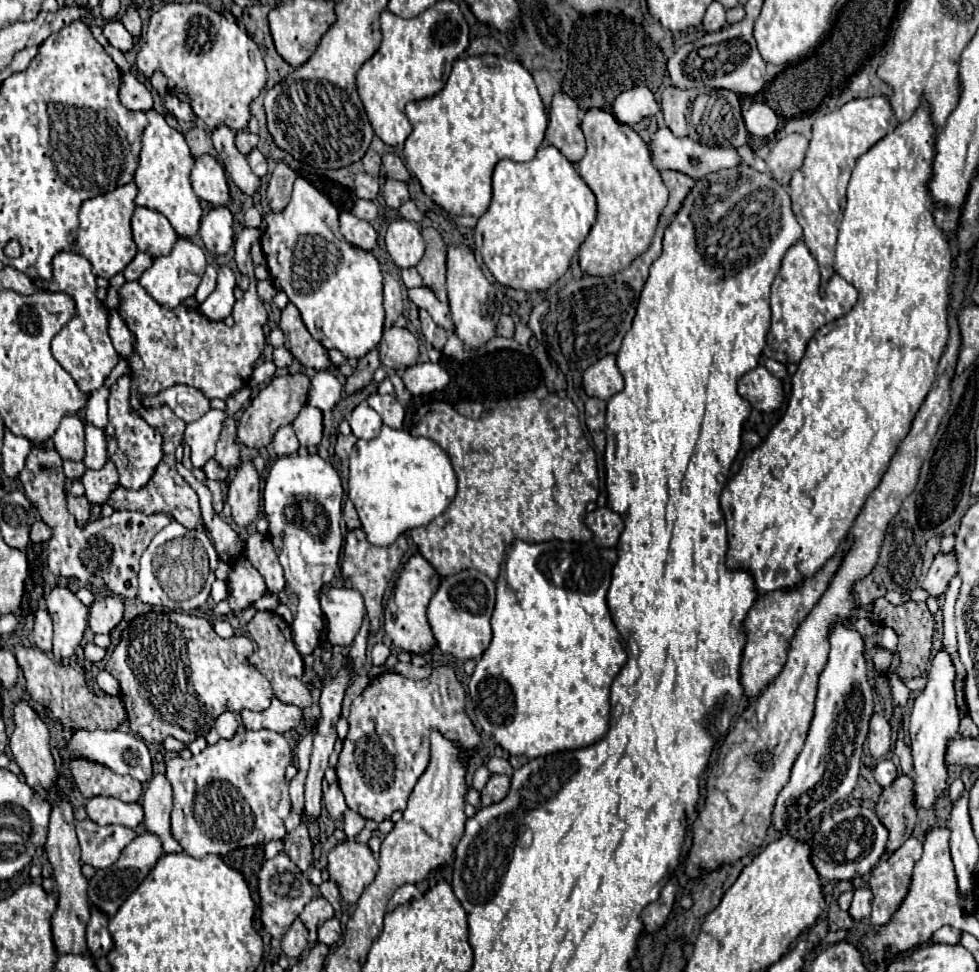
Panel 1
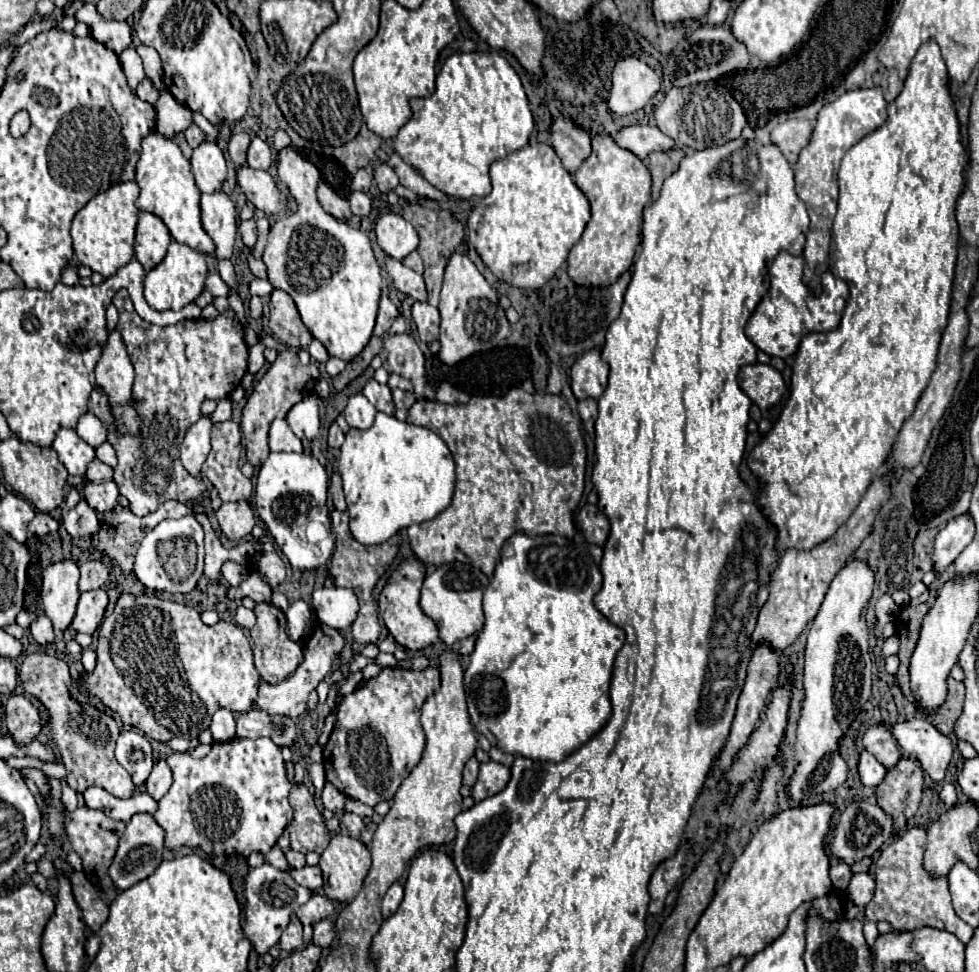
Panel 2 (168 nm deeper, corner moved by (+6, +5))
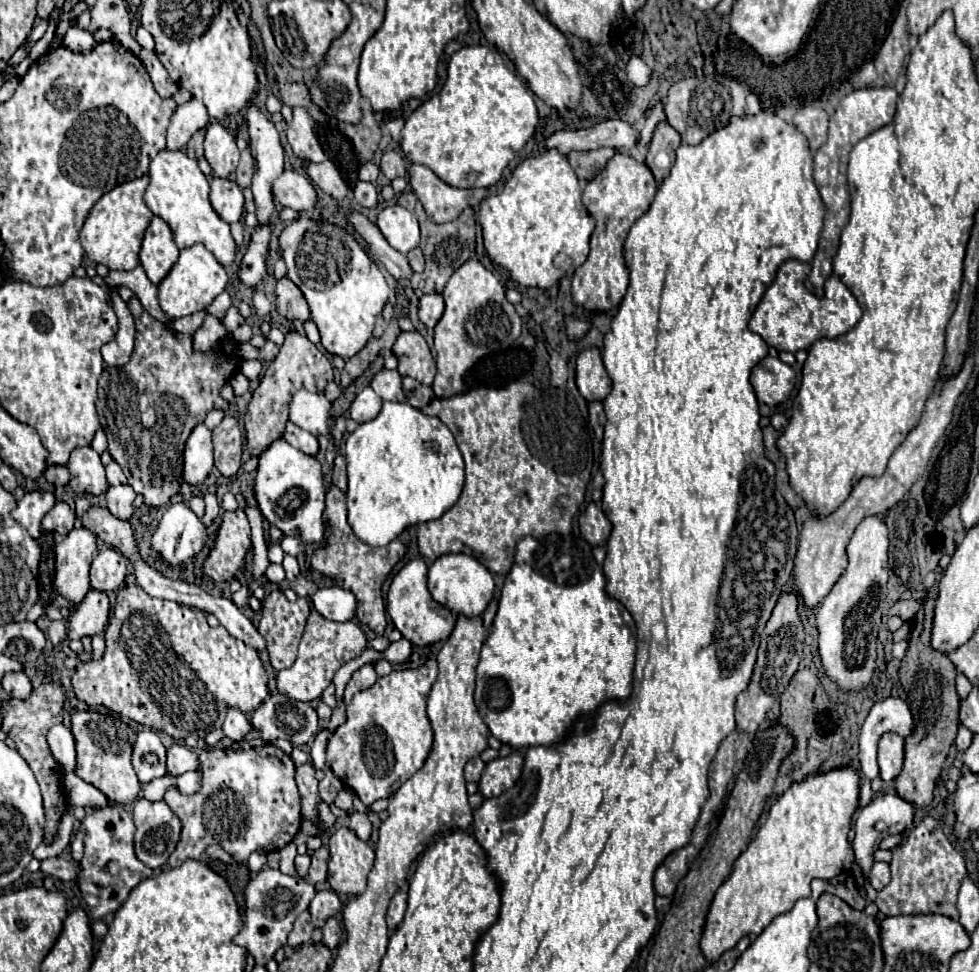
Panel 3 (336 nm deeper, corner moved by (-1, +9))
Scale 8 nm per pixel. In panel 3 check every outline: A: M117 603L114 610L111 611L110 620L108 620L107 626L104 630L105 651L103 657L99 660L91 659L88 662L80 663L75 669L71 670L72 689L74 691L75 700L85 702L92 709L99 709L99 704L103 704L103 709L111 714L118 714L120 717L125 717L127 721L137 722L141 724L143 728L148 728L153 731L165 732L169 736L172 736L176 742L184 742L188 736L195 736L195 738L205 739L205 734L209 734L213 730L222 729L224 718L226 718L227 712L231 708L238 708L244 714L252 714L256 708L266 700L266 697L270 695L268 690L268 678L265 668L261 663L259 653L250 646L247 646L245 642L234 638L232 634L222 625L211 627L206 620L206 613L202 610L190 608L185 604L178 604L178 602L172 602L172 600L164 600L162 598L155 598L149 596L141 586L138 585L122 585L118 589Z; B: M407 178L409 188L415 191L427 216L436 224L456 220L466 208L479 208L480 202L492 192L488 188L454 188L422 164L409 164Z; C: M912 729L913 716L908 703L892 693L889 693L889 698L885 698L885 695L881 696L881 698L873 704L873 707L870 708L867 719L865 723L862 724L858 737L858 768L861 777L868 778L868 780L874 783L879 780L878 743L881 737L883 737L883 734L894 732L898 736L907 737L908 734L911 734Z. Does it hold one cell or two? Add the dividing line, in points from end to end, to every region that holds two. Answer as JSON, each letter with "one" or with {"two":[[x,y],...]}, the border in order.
{"A":"one","B":"one","C":"one"}

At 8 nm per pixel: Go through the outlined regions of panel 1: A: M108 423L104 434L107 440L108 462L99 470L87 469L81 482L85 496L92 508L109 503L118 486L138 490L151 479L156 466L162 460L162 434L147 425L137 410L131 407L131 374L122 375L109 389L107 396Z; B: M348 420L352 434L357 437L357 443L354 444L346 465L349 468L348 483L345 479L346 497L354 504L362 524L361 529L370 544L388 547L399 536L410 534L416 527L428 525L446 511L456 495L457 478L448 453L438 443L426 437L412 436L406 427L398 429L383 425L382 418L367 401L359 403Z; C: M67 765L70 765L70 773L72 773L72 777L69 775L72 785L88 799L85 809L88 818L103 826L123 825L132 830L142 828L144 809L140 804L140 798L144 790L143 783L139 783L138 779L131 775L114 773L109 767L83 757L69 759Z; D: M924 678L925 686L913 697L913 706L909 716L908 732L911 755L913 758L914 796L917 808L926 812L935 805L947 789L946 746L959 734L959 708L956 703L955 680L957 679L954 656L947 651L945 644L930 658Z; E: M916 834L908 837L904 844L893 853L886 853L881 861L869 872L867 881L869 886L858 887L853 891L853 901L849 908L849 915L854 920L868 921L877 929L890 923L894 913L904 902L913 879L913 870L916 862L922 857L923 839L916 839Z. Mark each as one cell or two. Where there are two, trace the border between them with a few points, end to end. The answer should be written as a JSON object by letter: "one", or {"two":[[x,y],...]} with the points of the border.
{"A":{"two":[[108,461],[112,463],[118,473],[119,485]]},"B":{"two":[[383,425],[373,438],[360,438],[357,440]]},"C":{"two":[[89,800],[92,796],[105,795],[119,798],[125,802],[139,802]]},"D":"one","E":{"two":[[869,885],[872,899],[868,920]]}}

